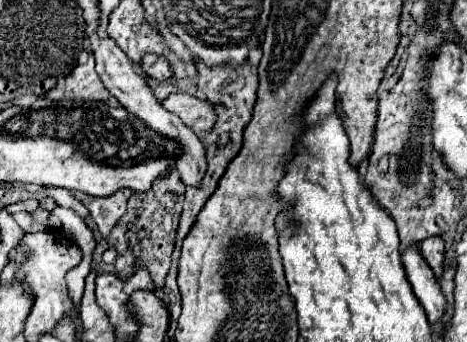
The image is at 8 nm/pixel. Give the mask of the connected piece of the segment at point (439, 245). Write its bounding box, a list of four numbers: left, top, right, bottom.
[420,235,444,277]

